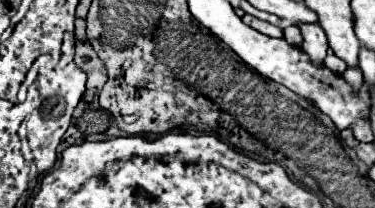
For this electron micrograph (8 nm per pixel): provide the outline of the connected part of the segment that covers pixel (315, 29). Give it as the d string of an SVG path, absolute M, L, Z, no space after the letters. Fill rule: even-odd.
M297 24L301 34L303 34L303 44L301 48L309 54L311 64L317 68L323 64L323 58L327 54L327 36L319 24Z

